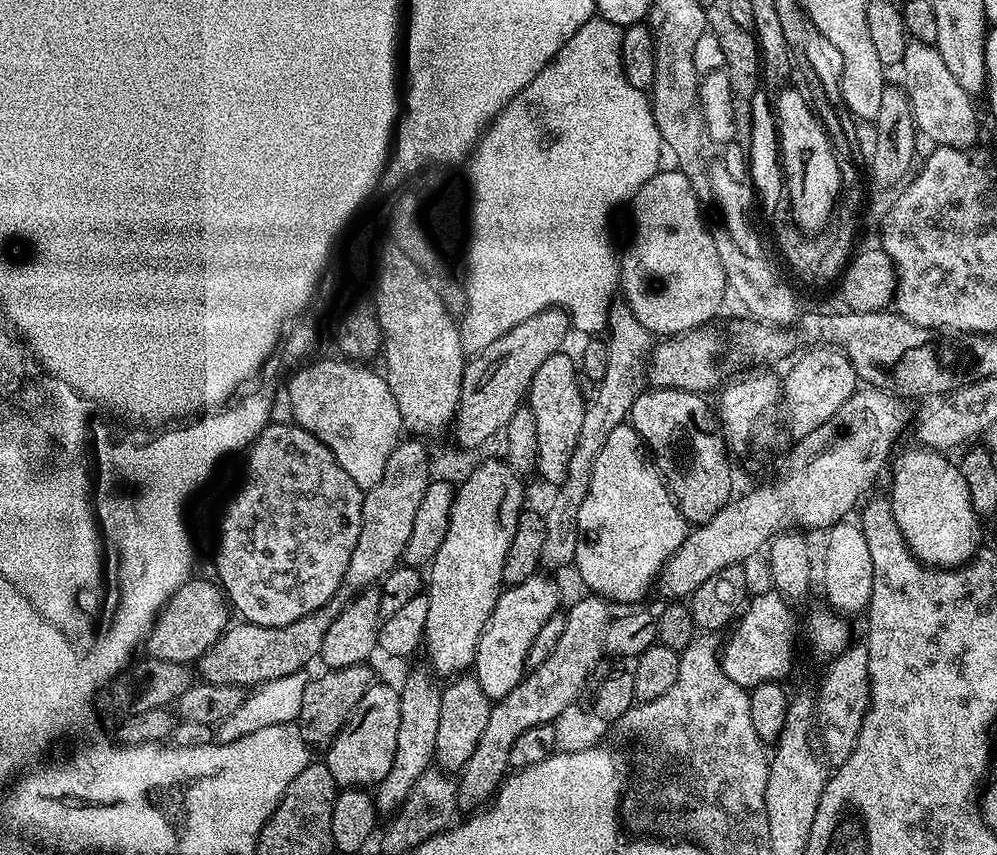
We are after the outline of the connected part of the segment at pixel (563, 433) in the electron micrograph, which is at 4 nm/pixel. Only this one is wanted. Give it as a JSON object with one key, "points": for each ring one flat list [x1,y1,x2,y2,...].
{"points":[[561,350,550,354,538,374,528,387,526,406,534,414,534,426,538,426,538,458,535,471,551,486,558,486,566,478,570,458,574,455,574,446,578,446,578,434,582,431,584,400,579,390,578,364,575,359]]}

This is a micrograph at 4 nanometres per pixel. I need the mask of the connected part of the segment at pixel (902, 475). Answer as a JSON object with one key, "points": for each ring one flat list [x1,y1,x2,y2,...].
{"points":[[923,446,897,451,890,464,894,522,917,560,929,568,958,568,972,559,981,547,981,517,970,502,970,489,962,478,959,463,939,450]]}

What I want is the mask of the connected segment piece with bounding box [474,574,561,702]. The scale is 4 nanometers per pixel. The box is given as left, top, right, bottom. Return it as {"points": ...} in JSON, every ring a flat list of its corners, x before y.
{"points":[[543,574,526,578,526,582,513,584,501,591,480,635,474,665,478,686,486,690,489,700,495,702,506,698,506,694,510,694,510,690,514,690,514,686,518,686,524,679,528,651,534,637,560,611,560,588,550,577]]}

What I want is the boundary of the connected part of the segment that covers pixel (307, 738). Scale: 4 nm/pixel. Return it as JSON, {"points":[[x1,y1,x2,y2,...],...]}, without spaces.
{"points":[[367,663,334,668,321,671,321,676,312,676,306,690,302,694,302,710,298,717,298,727,302,738,313,749,323,749,332,743,332,740,342,730,342,726,356,711,358,702,362,702,362,694,370,690,374,683,374,676,368,669]]}

